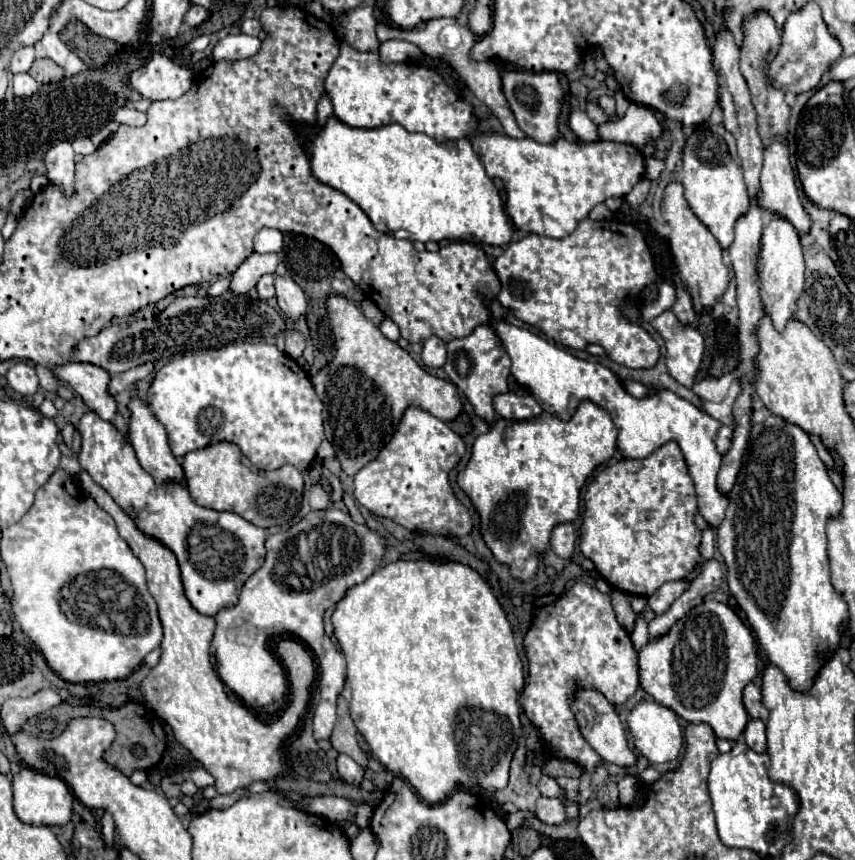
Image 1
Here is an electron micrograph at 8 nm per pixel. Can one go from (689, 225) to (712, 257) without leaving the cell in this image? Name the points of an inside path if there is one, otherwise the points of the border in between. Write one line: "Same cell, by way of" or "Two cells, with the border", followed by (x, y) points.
Same cell, by way of (703, 239)

